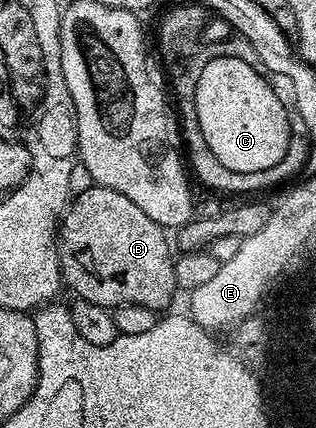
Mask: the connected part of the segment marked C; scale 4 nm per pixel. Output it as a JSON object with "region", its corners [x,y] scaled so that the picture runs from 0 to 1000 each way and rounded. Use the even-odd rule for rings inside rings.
{"region":[[[741,124],[690,129],[636,161],[617,220],[623,283],[661,348],[674,348],[674,367],[687,367],[712,395],[750,404],[864,395],[864,386],[902,367],[921,327],[924,271],[911,243],[883,234],[880,217],[858,206],[861,187],[794,147],[753,138]]]}

